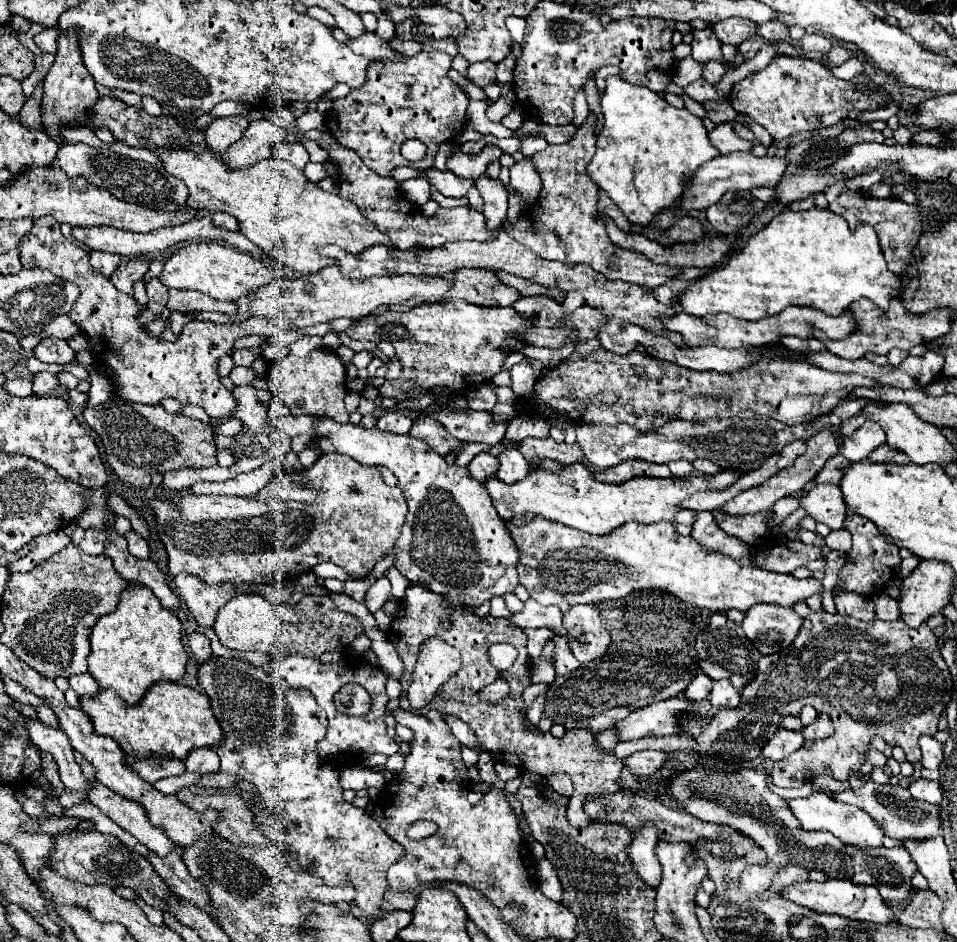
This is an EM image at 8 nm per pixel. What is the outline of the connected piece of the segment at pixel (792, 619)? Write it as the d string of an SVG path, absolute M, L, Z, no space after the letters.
M754 605L742 621L744 635L762 655L788 647L800 627L802 617L794 609L782 609L780 605Z

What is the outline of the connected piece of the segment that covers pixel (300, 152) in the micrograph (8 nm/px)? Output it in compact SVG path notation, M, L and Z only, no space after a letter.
M284 143L284 145L278 145L278 147L274 147L274 155L290 161L298 169L304 169L306 163L308 163L308 153L306 153L306 149L300 143Z

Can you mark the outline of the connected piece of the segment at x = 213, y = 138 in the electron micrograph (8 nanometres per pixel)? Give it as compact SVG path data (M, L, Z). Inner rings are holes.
M242 115L218 117L204 129L204 141L216 153L224 153L234 141L238 141L248 127L248 121Z

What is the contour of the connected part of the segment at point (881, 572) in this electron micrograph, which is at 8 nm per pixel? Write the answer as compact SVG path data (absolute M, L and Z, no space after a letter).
M860 515L846 517L844 529L852 535L852 549L848 553L850 571L840 571L840 575L838 575L838 589L870 597L870 595L874 595L874 591L878 591L894 575L892 569L896 565L900 565L898 547L888 543L886 537L878 531L878 527L872 521L868 521L866 517L860 517Z

